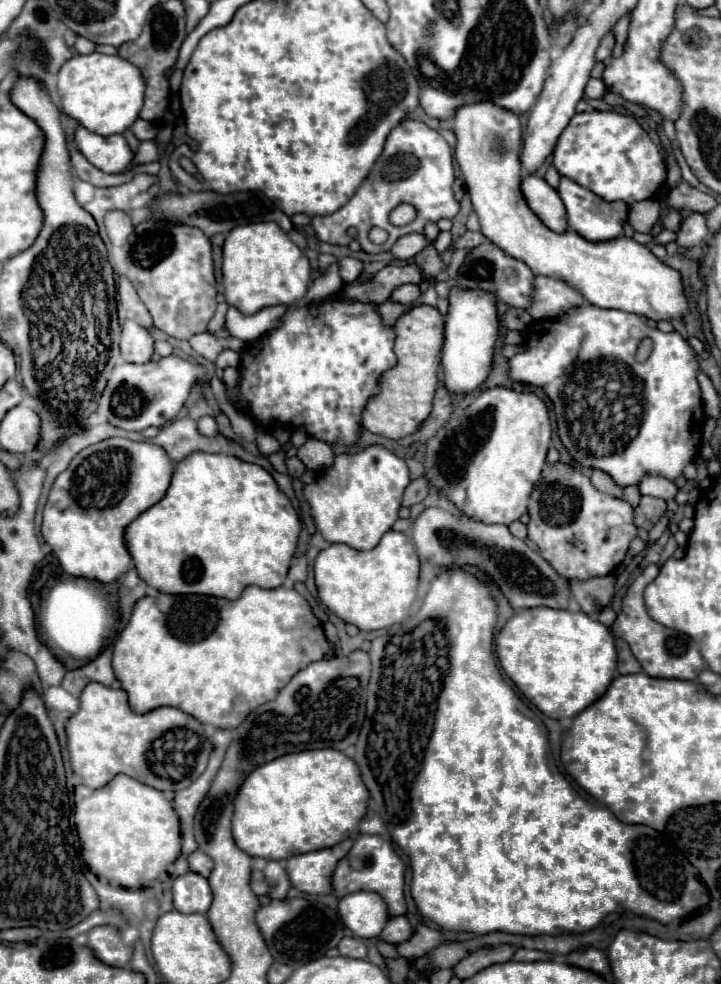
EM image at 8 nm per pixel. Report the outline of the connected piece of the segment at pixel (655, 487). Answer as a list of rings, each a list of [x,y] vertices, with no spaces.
[[[647,475],[647,477],[641,481],[639,489],[641,489],[643,495],[659,497],[659,499],[665,499],[665,501],[675,499],[675,495],[677,495],[677,491],[679,491],[673,481],[667,481],[667,479],[663,479],[663,477],[651,477],[651,475]]]

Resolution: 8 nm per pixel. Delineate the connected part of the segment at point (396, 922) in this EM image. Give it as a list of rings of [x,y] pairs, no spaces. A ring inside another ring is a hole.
[[[405,915],[391,917],[389,923],[385,925],[383,933],[381,933],[381,939],[389,941],[389,943],[403,943],[409,937],[411,937],[411,925],[409,925],[409,921],[407,921]]]

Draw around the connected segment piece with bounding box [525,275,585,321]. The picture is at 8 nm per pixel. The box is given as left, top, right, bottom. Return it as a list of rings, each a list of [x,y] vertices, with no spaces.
[[[537,275],[533,281],[533,303],[529,303],[525,311],[535,321],[543,321],[543,319],[555,319],[565,309],[581,303],[585,303],[581,293],[569,287],[567,283]]]

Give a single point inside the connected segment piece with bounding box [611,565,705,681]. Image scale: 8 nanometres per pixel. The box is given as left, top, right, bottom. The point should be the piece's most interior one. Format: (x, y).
(664, 653)

